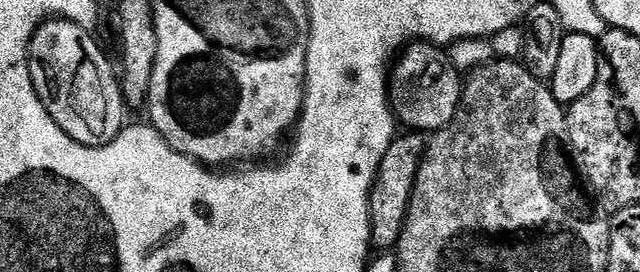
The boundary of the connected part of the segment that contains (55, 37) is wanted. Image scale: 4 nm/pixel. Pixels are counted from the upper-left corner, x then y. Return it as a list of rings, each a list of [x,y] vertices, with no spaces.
[[[68,17],[50,18],[38,28],[29,42],[29,71],[43,108],[47,108],[51,120],[55,120],[55,124],[59,124],[59,128],[63,128],[63,132],[71,136],[71,140],[84,146],[106,146],[108,142],[114,142],[126,125],[127,107],[121,96],[121,83],[115,73],[114,63],[112,66],[105,59],[104,52],[97,47],[93,36]]]

